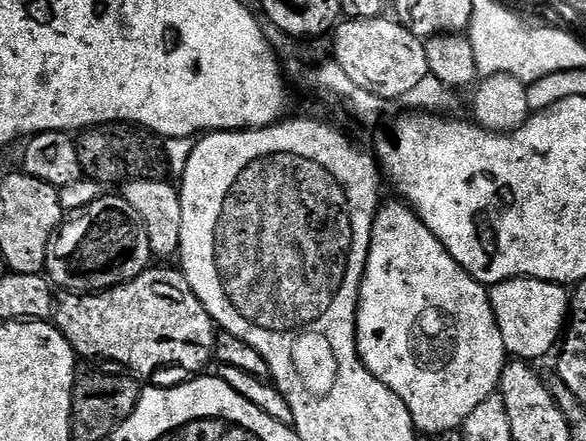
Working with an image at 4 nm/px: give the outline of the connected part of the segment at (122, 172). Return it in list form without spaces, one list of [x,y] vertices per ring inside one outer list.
[[[124,121],[109,125],[95,125],[76,138],[81,172],[88,180],[102,186],[120,186],[126,181],[151,181],[166,176],[167,166],[158,138],[148,129]]]

